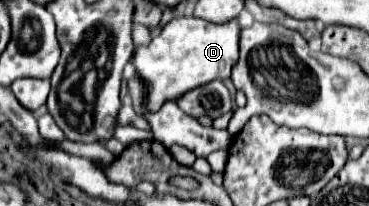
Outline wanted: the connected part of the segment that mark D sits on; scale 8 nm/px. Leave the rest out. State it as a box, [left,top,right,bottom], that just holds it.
[133,16,239,112]

